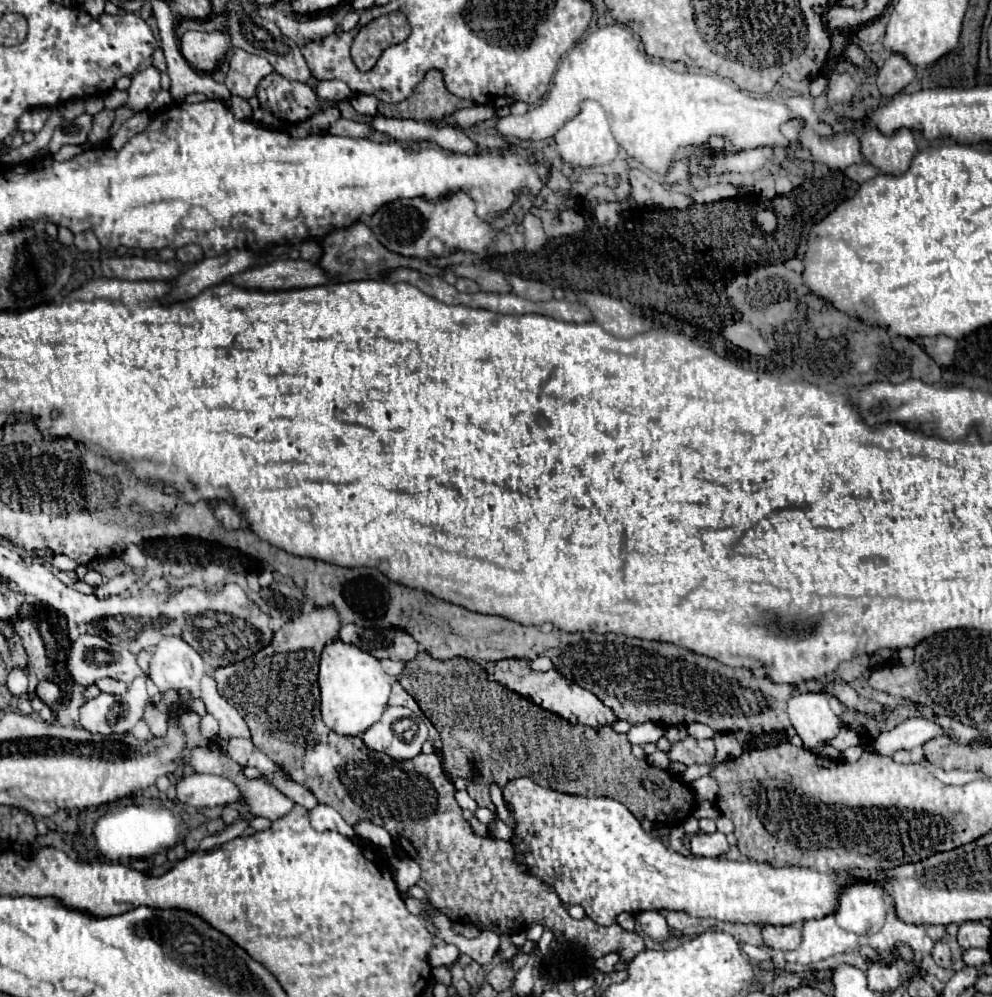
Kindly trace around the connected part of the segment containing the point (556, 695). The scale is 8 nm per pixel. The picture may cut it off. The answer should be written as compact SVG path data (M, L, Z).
M506 658L506 660L498 660L498 662L488 662L484 666L484 670L490 680L500 682L508 690L524 696L526 700L542 706L544 710L550 710L550 712L562 716L564 720L568 720L572 724L584 724L584 726L598 728L598 726L610 726L616 720L614 712L610 708L606 708L590 690L568 680L554 668L548 672L538 672L538 670L532 670L530 662L524 658Z

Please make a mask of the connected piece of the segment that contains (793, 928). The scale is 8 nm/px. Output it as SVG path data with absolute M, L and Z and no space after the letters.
M790 924L790 926L764 926L762 928L764 944L778 950L794 950L802 940L802 926Z

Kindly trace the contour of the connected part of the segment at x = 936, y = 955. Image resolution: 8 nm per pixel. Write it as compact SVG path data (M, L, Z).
M938 940L936 944L934 944L934 948L932 948L932 958L934 958L934 962L938 964L938 966L942 966L942 968L952 968L954 964L952 964L952 958L950 958L950 948L948 948L948 944L944 944L942 940Z

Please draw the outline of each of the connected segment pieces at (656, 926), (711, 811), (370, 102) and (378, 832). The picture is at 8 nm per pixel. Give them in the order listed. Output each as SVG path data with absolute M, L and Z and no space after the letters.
M656 910L640 912L638 914L638 924L640 924L642 932L648 934L656 944L664 944L670 938L668 924L666 924L664 916L660 912L656 912Z
M698 802L694 808L696 818L718 818L718 808L712 802Z
M354 94L350 98L352 108L358 114L366 114L366 116L376 116L376 106L378 106L378 98L370 96L370 94Z
M362 820L362 822L358 822L358 824L354 826L354 831L359 838L370 840L372 844L386 848L386 852L388 852L390 856L394 854L394 850L392 850L392 838L390 838L390 834L388 834L386 828L378 826L378 824L374 824L374 822Z

